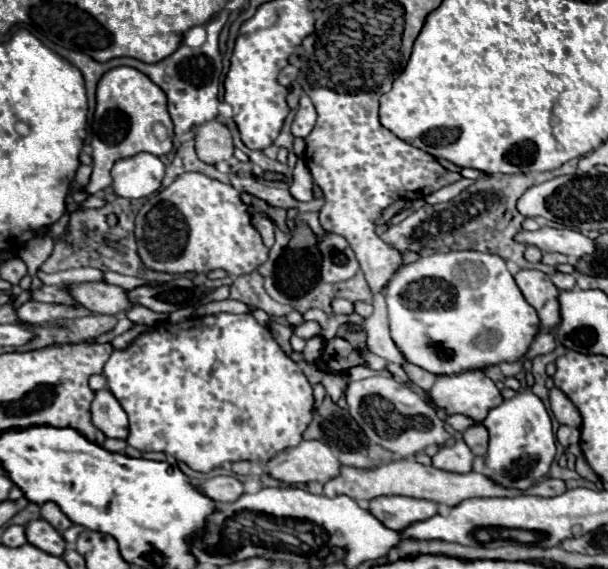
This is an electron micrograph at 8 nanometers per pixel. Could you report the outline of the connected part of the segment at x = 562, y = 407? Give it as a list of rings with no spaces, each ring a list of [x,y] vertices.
[[[553,388],[549,392],[549,400],[551,400],[551,410],[553,410],[559,424],[573,426],[573,428],[581,426],[581,416],[579,416],[577,408],[573,406],[573,402],[559,388]]]

